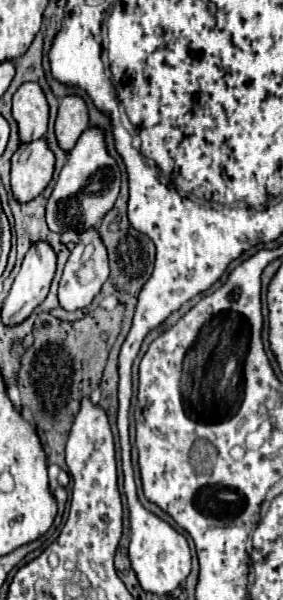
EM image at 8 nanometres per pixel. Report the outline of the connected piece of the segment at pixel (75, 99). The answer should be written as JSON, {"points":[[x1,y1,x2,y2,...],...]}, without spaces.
{"points":[[70,94,62,98,56,118,56,138,64,150,72,150,80,134,88,128,88,106,82,96]]}

